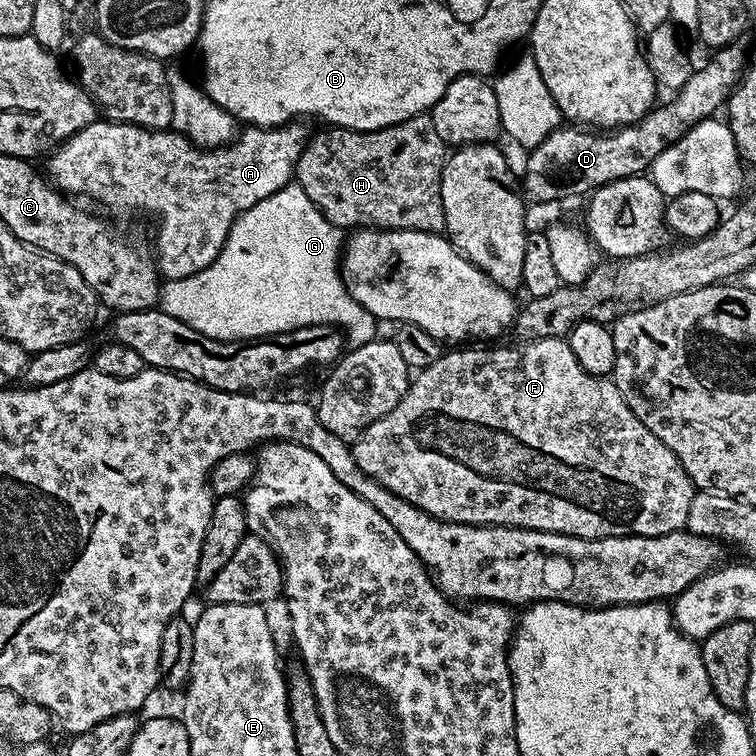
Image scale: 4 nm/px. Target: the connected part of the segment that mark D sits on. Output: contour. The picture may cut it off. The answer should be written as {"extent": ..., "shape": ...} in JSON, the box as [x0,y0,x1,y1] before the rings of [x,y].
{"extent":[522,42,750,204],"shape":[[[744,42],[717,48],[709,56],[712,57],[693,71],[686,86],[678,89],[669,104],[661,103],[653,107],[637,124],[611,130],[593,130],[588,126],[559,126],[553,129],[540,145],[527,153],[524,176],[522,172],[523,195],[531,203],[533,200],[536,204],[552,204],[567,196],[580,196],[583,192],[591,194],[622,178],[647,173],[666,144],[674,143],[698,122],[715,117],[719,113],[716,111],[727,105],[729,96],[743,80],[750,63]]]}

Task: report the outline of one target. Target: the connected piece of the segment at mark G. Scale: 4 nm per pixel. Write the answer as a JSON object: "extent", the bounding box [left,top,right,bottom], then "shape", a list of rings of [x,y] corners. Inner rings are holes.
{"extent":[159,182,378,348],"shape":[[[293,182],[250,206],[234,222],[218,258],[198,274],[163,285],[159,307],[166,314],[186,322],[198,334],[215,340],[258,340],[302,326],[333,324],[344,333],[352,348],[377,339],[378,321],[352,295],[342,275],[342,232],[333,226],[306,198],[300,185]]]}

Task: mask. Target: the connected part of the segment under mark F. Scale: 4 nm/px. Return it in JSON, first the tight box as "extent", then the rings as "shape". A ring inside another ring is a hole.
{"extent":[351,338,698,540],"shape":[[[542,338],[541,340],[533,340],[531,342],[520,342],[517,343],[517,345],[517,348],[460,346],[452,350],[456,352],[445,351],[438,358],[438,362],[419,369],[419,371],[411,377],[408,392],[402,398],[402,402],[398,402],[398,406],[394,406],[394,410],[390,410],[390,414],[378,418],[378,422],[371,424],[371,426],[365,430],[363,436],[351,445],[352,453],[360,469],[366,474],[370,474],[370,478],[374,478],[382,486],[386,486],[386,490],[398,494],[398,498],[406,498],[406,502],[410,502],[414,506],[426,510],[426,514],[430,514],[439,520],[449,520],[455,524],[479,524],[481,526],[499,526],[502,528],[533,528],[535,532],[557,532],[563,536],[577,536],[578,538],[586,538],[587,540],[601,540],[607,536],[657,536],[658,534],[670,534],[671,532],[681,531],[681,529],[687,525],[688,515],[690,514],[690,502],[694,502],[698,489],[696,485],[693,484],[692,479],[686,474],[682,462],[678,462],[678,458],[675,454],[658,438],[654,438],[654,434],[650,434],[650,430],[646,430],[646,426],[642,426],[642,422],[639,418],[632,413],[630,406],[626,406],[622,394],[616,389],[616,385],[612,383],[611,379],[595,376],[586,370],[582,370],[578,358],[574,354],[574,350],[570,350],[567,339]]]}

